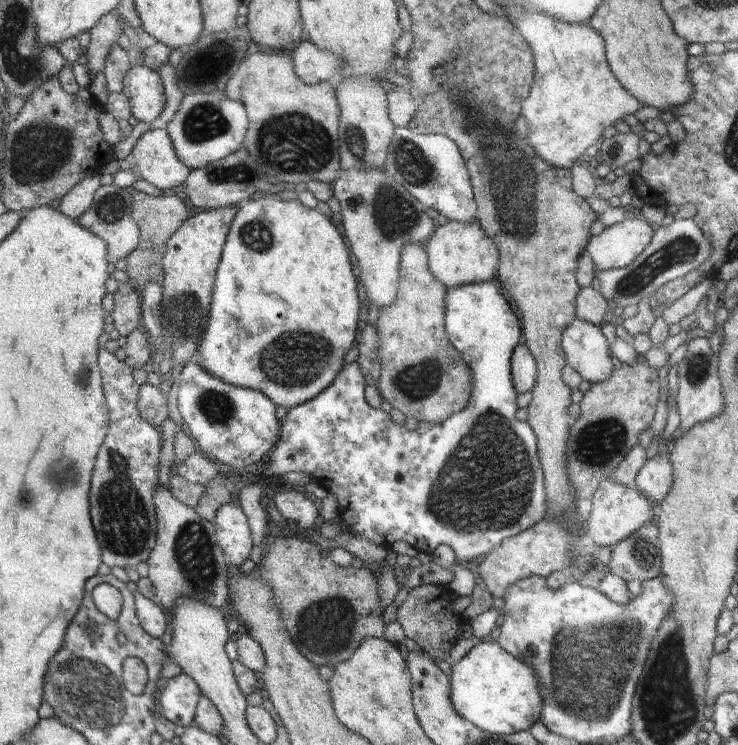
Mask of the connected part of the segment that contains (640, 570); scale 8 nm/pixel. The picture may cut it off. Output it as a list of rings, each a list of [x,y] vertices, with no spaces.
[[[654,519],[648,520],[644,526],[634,531],[628,538],[611,548],[609,570],[626,582],[640,580],[644,582],[661,574],[662,557],[660,551],[660,529]]]

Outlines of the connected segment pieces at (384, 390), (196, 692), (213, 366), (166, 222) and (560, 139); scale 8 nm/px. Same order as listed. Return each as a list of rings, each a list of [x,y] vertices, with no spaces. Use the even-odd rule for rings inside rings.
[[[410,243],[402,261],[402,296],[396,302],[379,310],[376,330],[379,336],[379,359],[381,373],[376,382],[382,400],[388,400],[392,408],[400,410],[408,418],[416,418],[420,423],[442,424],[450,415],[464,410],[469,404],[473,390],[473,372],[452,346],[445,331],[444,309],[446,286],[430,272],[428,251],[424,245]]]
[[[182,672],[172,677],[157,698],[162,706],[160,713],[178,726],[194,725],[195,710],[201,697],[200,687],[191,676]]]
[[[272,196],[258,200],[249,199],[246,204],[239,206],[238,212],[229,228],[222,260],[218,263],[214,279],[211,303],[209,306],[208,323],[205,324],[204,334],[201,336],[200,344],[196,348],[196,355],[199,355],[199,364],[202,369],[221,381],[245,389],[253,389],[265,394],[274,404],[291,409],[298,405],[308,403],[312,398],[320,395],[326,390],[338,372],[344,366],[344,354],[356,340],[356,324],[358,324],[358,294],[356,294],[356,278],[352,274],[350,266],[350,254],[344,246],[344,240],[340,232],[330,224],[326,216],[322,216],[316,209],[305,207],[300,201],[283,201]]]
[[[133,190],[132,193],[134,193],[134,220],[141,231],[141,242],[137,250],[127,256],[125,271],[129,274],[129,278],[134,280],[134,284],[140,290],[144,290],[148,282],[161,282],[161,280],[156,280],[156,274],[160,274],[160,268],[162,268],[158,264],[166,252],[166,242],[188,218],[188,208],[184,206],[180,198],[176,198],[176,194],[155,197],[136,190]]]
[[[506,5],[502,9],[532,46],[535,54],[536,80],[529,94],[530,100],[522,104],[522,116],[526,118],[529,130],[526,144],[546,163],[568,169],[580,154],[584,154],[594,142],[600,140],[604,126],[610,128],[618,124],[628,114],[636,114],[644,105],[621,84],[621,81],[614,78],[616,74],[609,67],[605,39],[586,21],[580,24],[569,23],[540,11],[528,12],[518,5]]]

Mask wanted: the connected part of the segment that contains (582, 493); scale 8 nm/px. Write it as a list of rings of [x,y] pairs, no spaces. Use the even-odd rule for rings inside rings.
[[[637,354],[635,361],[629,364],[620,364],[617,371],[603,383],[592,383],[590,389],[583,394],[580,401],[580,416],[574,421],[569,431],[568,444],[566,446],[566,466],[572,486],[576,490],[577,500],[592,498],[601,482],[611,478],[622,459],[639,445],[639,436],[651,426],[653,416],[660,398],[660,387],[657,369],[648,364],[645,354]]]

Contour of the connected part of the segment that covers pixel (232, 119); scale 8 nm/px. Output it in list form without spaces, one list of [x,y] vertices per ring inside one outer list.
[[[212,90],[210,94],[184,95],[174,119],[167,124],[166,130],[173,139],[178,158],[190,170],[198,170],[236,152],[244,142],[246,128],[248,128],[248,118],[244,106]]]

